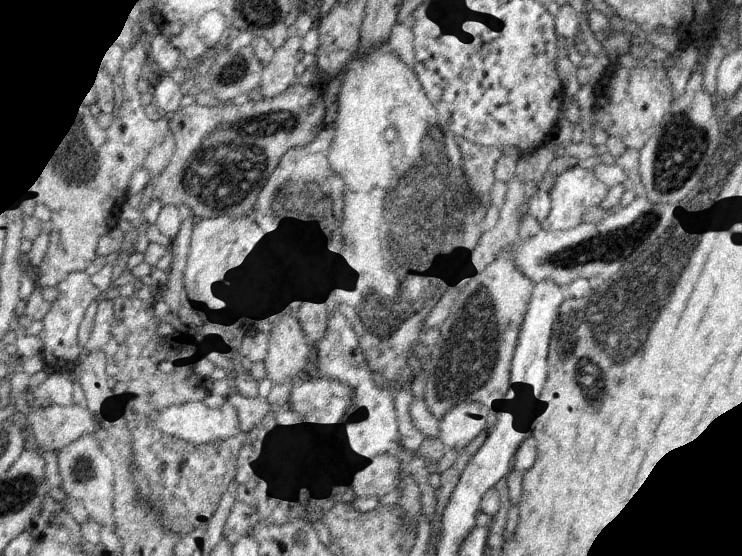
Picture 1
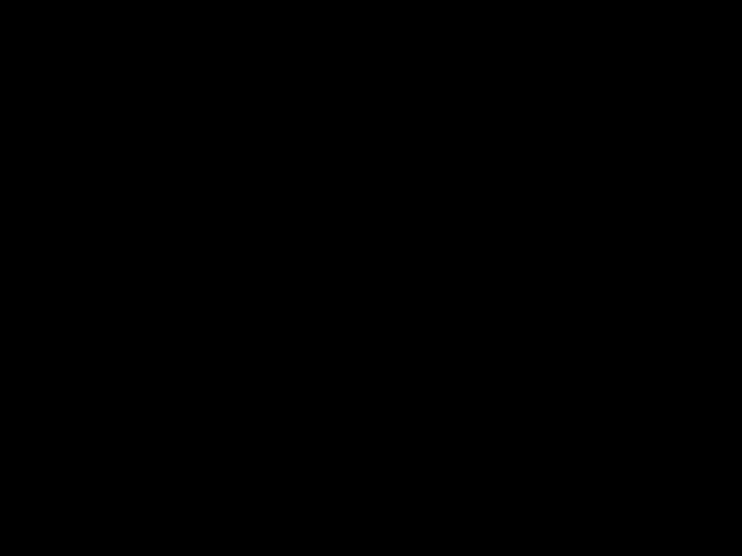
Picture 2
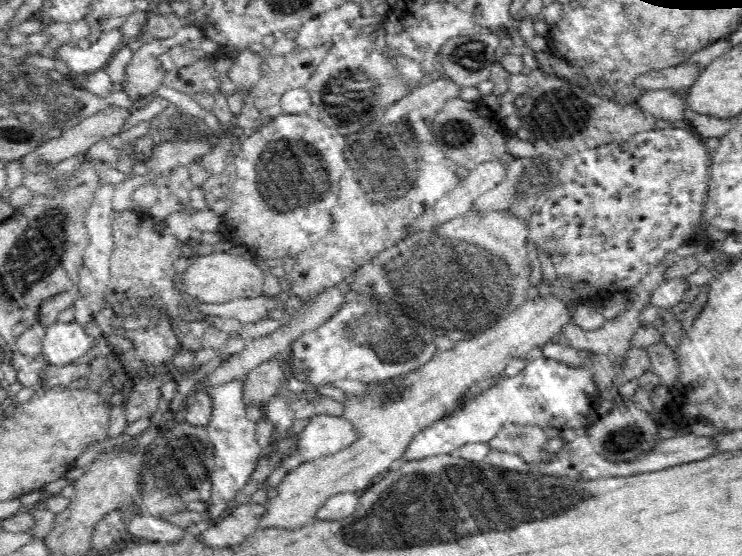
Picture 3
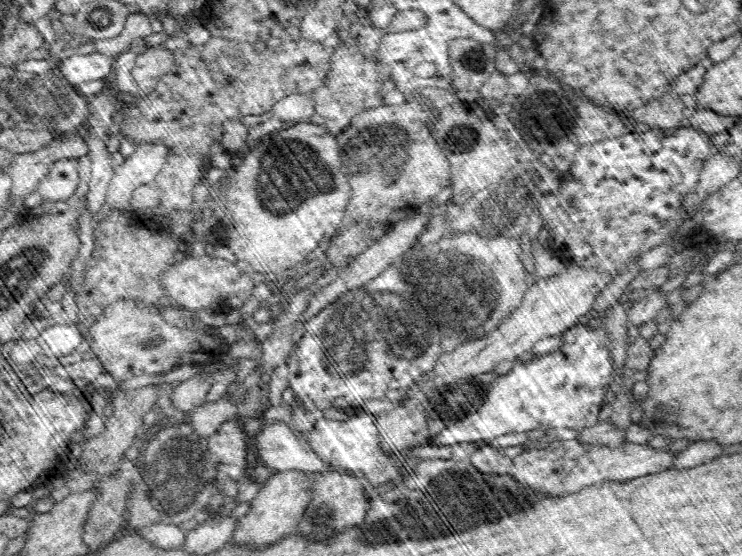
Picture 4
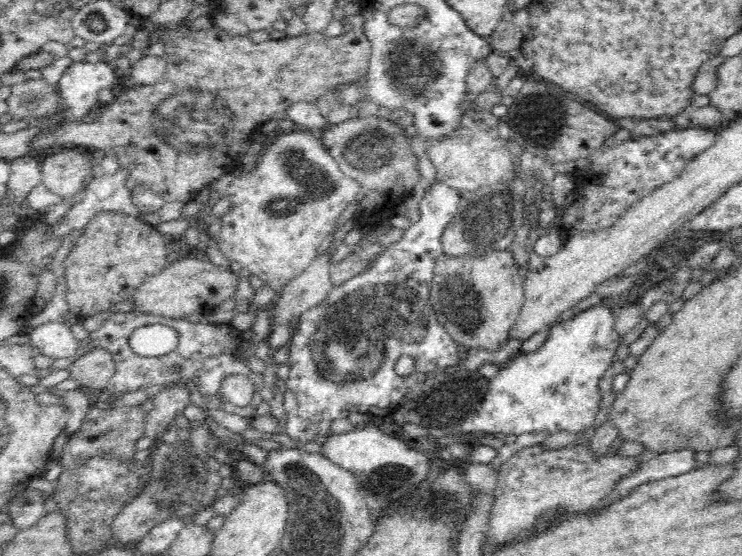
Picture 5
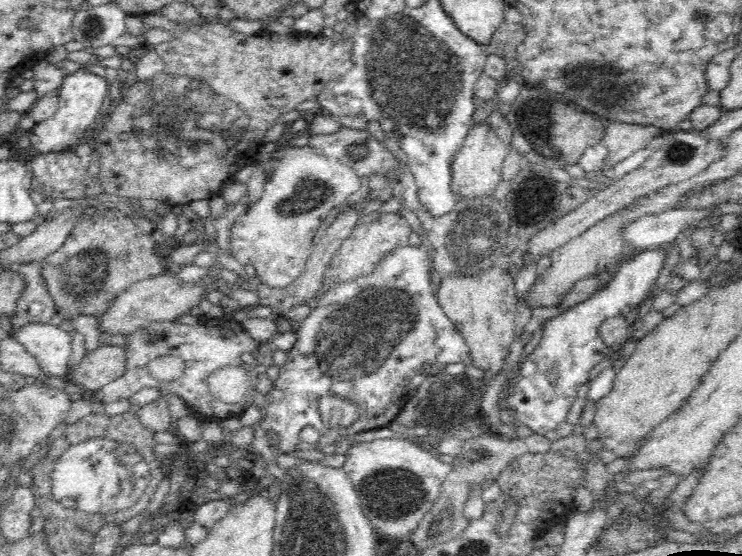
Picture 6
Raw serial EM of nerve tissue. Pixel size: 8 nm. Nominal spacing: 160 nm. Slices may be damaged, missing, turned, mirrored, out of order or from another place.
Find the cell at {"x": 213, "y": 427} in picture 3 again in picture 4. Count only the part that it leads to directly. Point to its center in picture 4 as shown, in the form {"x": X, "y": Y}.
{"x": 228, "y": 449}

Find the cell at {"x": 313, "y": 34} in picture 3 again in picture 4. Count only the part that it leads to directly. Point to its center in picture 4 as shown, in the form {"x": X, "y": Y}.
{"x": 318, "y": 25}

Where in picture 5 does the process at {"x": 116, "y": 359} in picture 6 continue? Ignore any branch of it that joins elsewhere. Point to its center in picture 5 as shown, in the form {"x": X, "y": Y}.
{"x": 95, "y": 370}

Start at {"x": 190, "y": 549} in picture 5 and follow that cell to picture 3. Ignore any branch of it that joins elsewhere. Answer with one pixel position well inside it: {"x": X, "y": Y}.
{"x": 245, "y": 520}

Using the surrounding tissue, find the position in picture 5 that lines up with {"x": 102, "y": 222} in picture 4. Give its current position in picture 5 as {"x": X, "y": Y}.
{"x": 102, "y": 222}

